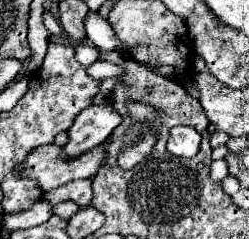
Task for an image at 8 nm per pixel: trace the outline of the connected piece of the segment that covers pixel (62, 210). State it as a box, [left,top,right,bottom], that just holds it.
[53,201,79,219]

